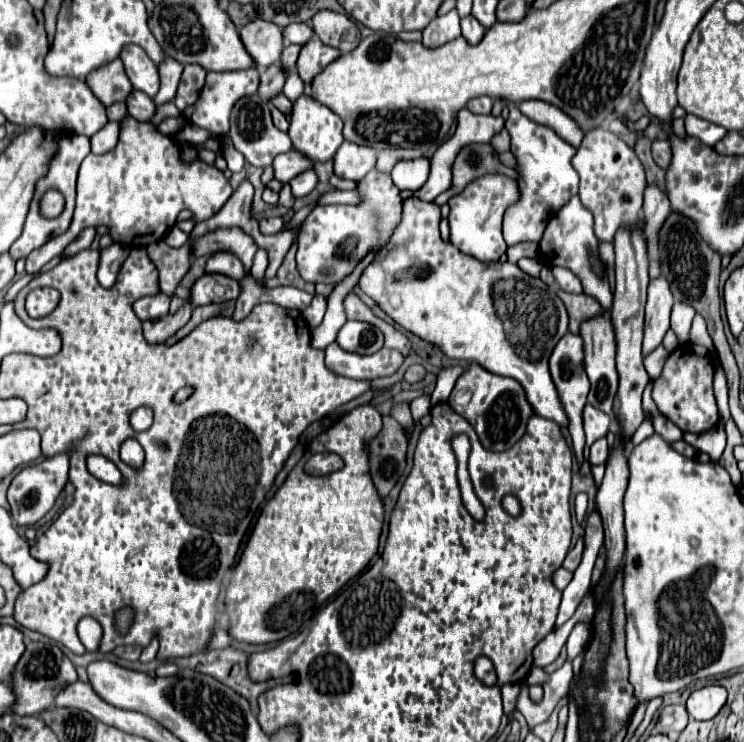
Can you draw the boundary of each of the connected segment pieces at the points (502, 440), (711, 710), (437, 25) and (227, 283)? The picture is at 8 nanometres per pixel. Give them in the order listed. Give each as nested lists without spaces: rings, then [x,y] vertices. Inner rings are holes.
[[[471,363],[469,369],[457,379],[457,385],[454,386],[449,397],[449,403],[461,417],[465,417],[471,423],[481,445],[487,451],[497,451],[497,453],[511,449],[523,437],[525,427],[527,427],[527,419],[531,415],[535,415],[519,381],[515,381],[511,377],[501,377],[501,375],[489,373],[487,369],[483,369],[477,363]],[[462,394],[470,397],[470,401],[465,405],[454,400],[455,396]]]
[[[707,685],[697,689],[687,699],[687,711],[697,721],[707,721],[719,713],[727,701],[727,689],[721,685]]]
[[[449,11],[443,17],[435,17],[425,29],[423,29],[423,45],[433,49],[433,47],[441,47],[453,39],[457,39],[461,35],[461,27],[459,27],[459,15],[457,11]]]
[[[203,275],[191,289],[191,303],[193,305],[207,305],[207,303],[225,303],[235,301],[241,295],[241,285],[235,279],[225,275]]]

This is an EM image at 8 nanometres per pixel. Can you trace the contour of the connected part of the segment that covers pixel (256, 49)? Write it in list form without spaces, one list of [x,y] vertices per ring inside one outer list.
[[[255,19],[241,27],[239,31],[247,53],[255,59],[255,63],[263,69],[275,65],[283,51],[283,29],[271,21]]]

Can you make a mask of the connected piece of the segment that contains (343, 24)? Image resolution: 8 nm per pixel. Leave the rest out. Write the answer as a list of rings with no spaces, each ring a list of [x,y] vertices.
[[[319,11],[311,19],[311,27],[325,45],[331,45],[343,53],[353,51],[361,41],[355,21],[333,11]]]

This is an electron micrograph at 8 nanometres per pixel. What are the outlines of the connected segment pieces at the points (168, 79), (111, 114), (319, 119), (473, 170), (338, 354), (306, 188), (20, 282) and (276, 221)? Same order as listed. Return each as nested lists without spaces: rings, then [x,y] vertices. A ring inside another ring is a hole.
[[[165,57],[163,63],[159,63],[159,75],[161,75],[161,89],[159,93],[155,95],[155,103],[157,105],[163,105],[167,101],[171,101],[175,97],[175,91],[177,91],[177,85],[179,85],[179,79],[181,79],[181,73],[183,73],[183,65],[171,57]]]
[[[113,103],[107,107],[107,117],[109,121],[121,121],[127,115],[127,105],[125,103]]]
[[[303,93],[295,103],[293,103],[293,111],[291,111],[291,127],[289,127],[289,137],[293,141],[293,147],[303,153],[307,159],[311,161],[331,161],[333,155],[337,153],[337,149],[343,143],[343,121],[329,111],[329,107],[317,103],[313,97],[309,97],[307,93]]]
[[[473,143],[473,145],[463,147],[463,151],[459,153],[459,157],[453,163],[453,187],[438,195],[434,203],[441,207],[448,202],[451,195],[461,191],[471,179],[477,179],[491,171],[499,171],[499,173],[507,173],[507,175],[513,173],[509,167],[505,167],[499,161],[499,155],[495,153],[495,149],[491,145]]]
[[[331,343],[325,349],[325,365],[331,373],[349,377],[349,379],[377,379],[389,377],[395,371],[383,371],[383,367],[375,367],[375,357],[361,357],[357,353],[343,351],[337,343]]]
[[[307,169],[307,171],[299,173],[295,179],[291,179],[289,185],[291,185],[293,197],[305,197],[305,195],[309,195],[315,189],[317,175],[315,175],[313,169]]]
[[[39,273],[25,274],[23,277],[15,281],[13,285],[10,287],[10,289],[7,291],[4,298],[4,303],[13,301],[17,296],[17,293],[19,293],[19,291],[23,287],[25,287],[33,278],[36,278],[37,276],[39,276]]]
[[[265,217],[259,223],[261,223],[261,233],[279,233],[283,227],[281,217]]]

